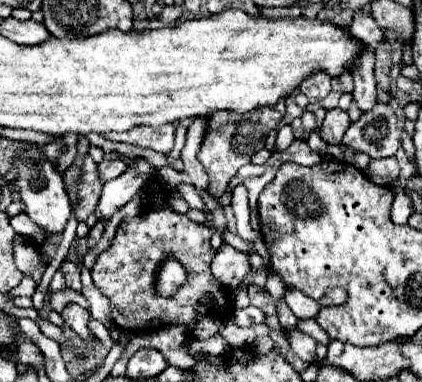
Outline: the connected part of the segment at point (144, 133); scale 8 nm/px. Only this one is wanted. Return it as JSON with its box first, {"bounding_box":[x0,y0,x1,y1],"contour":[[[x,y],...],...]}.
{"bounding_box":[105,123,175,153],"contour":[[[165,123],[161,127],[133,127],[125,133],[107,133],[105,135],[111,141],[123,141],[139,147],[147,147],[159,153],[169,153],[173,149],[173,139],[175,139],[175,125]]]}

